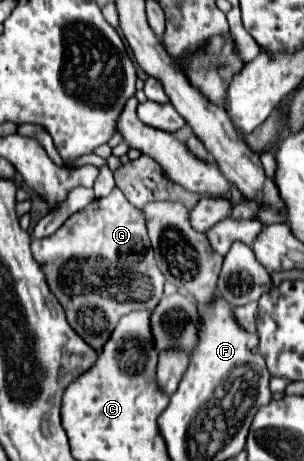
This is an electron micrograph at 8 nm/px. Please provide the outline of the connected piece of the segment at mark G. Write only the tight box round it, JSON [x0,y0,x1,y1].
[31,188,165,352]

